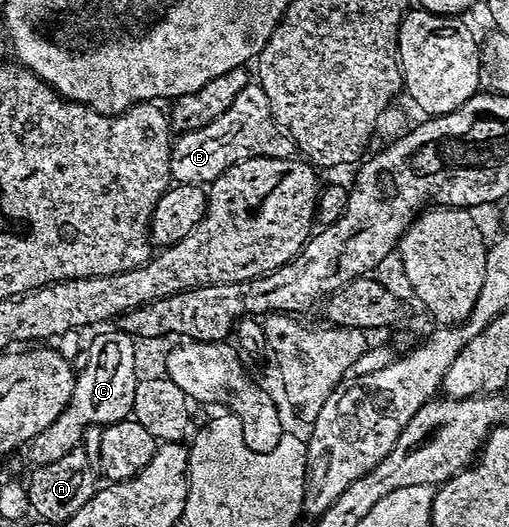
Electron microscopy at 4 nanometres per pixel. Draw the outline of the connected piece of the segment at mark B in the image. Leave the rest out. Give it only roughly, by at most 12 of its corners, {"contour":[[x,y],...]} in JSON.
{"contour":[[260,84],[180,135],[169,177],[212,184],[248,158],[294,157]]}

